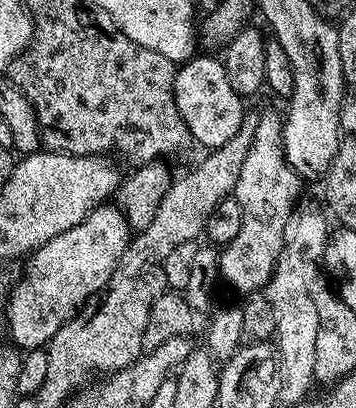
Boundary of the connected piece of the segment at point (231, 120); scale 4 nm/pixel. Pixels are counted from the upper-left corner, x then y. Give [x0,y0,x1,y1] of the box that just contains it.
[174,54,246,150]

